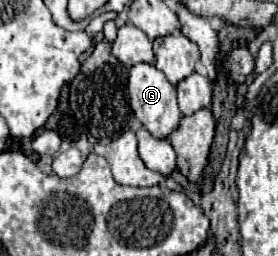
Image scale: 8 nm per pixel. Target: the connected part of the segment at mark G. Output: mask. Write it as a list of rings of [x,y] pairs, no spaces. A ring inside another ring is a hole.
[[[139,62],[137,66],[129,68],[129,98],[131,98],[131,108],[135,112],[135,118],[155,136],[155,138],[167,138],[181,120],[181,112],[177,106],[177,94],[175,94],[175,86],[165,78],[165,74],[161,74],[161,70],[157,70],[153,64],[147,62]]]

